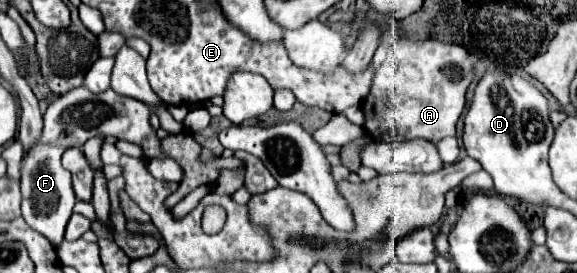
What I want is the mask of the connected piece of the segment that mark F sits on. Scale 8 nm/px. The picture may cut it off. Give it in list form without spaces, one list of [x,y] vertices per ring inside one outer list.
[[[80,86],[58,96],[44,112],[44,128],[36,144],[38,150],[30,150],[22,158],[20,188],[22,188],[22,218],[26,220],[26,224],[38,230],[42,236],[46,236],[54,246],[58,246],[64,240],[64,228],[72,216],[76,196],[72,190],[70,172],[62,168],[60,156],[64,150],[72,146],[84,146],[86,140],[104,134],[104,136],[116,136],[118,140],[140,144],[144,150],[144,158],[164,158],[160,150],[160,140],[152,130],[148,116],[150,116],[148,106],[144,108],[142,102],[124,98],[116,94],[112,88],[100,94],[92,94],[90,90]]]

